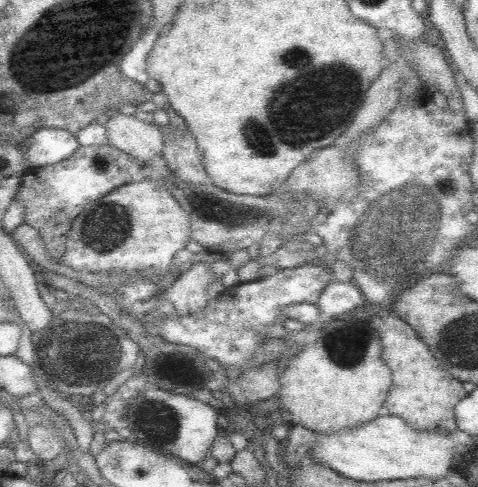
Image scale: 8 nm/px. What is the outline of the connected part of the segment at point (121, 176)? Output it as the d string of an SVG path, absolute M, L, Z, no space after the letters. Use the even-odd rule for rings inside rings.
M107 144L79 146L69 158L53 166L32 167L21 176L17 192L25 205L23 222L39 231L48 254L55 260L60 260L66 251L67 231L84 205L104 197L121 185L145 180L147 177L141 176L143 166L145 164L141 161ZM59 214L65 214L65 219L61 222L57 222Z

